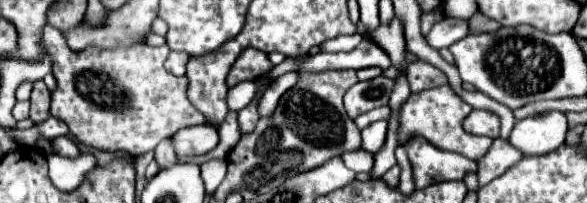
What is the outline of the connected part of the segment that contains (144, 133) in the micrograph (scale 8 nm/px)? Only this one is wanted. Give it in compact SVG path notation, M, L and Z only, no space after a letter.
M48 26L44 32L46 50L52 62L52 74L56 78L50 114L54 118L64 120L80 144L102 152L128 152L130 156L138 156L148 150L154 150L164 138L174 136L182 128L206 124L206 116L198 112L186 96L188 78L178 78L164 70L164 60L170 52L168 46L154 48L148 44L134 44L130 48L116 48L106 52L98 48L72 52L60 34L62 32L52 26Z

